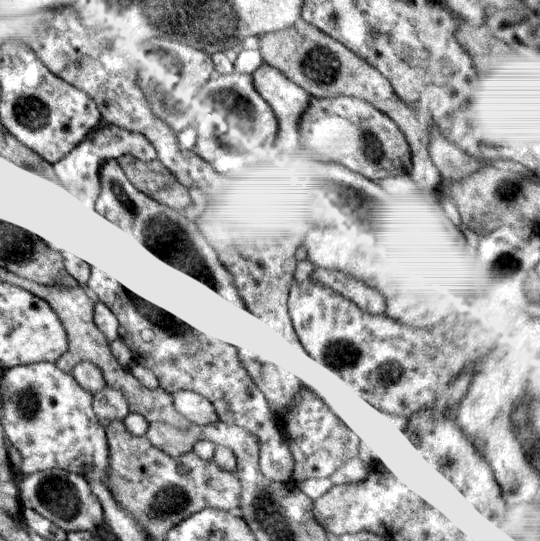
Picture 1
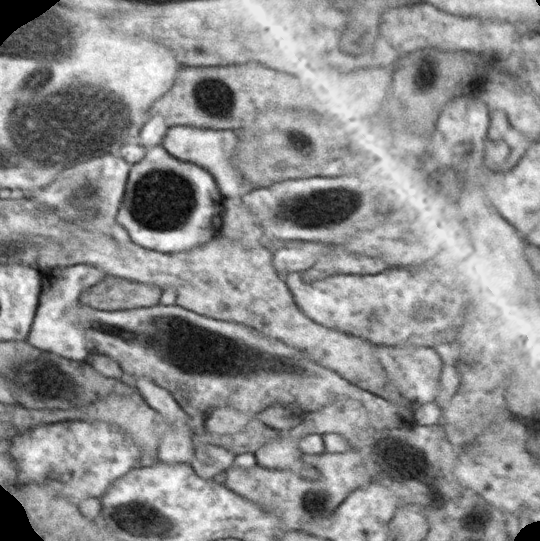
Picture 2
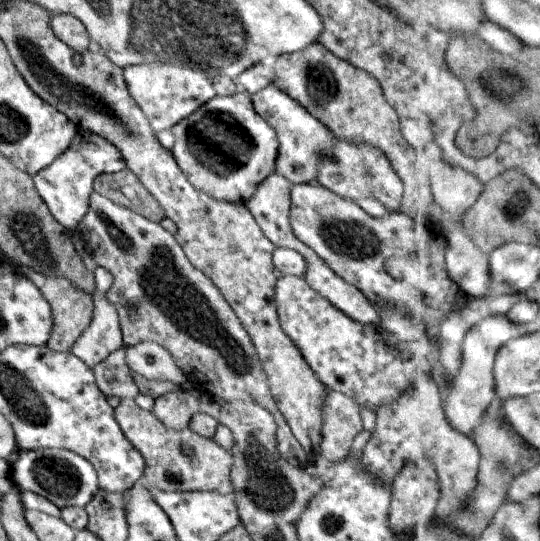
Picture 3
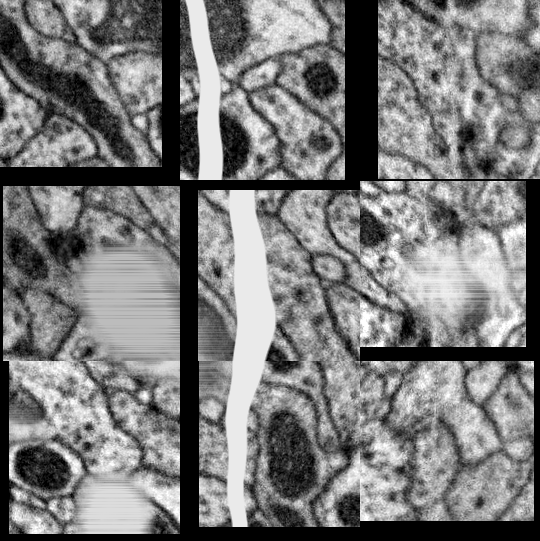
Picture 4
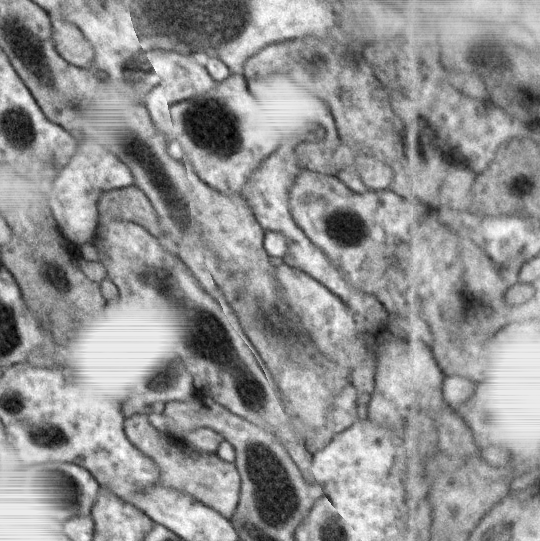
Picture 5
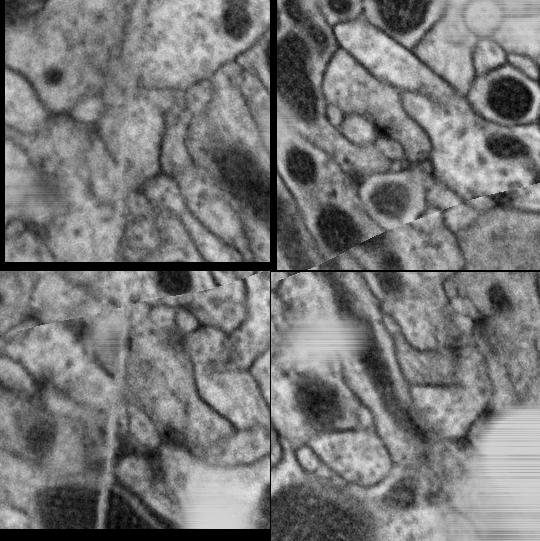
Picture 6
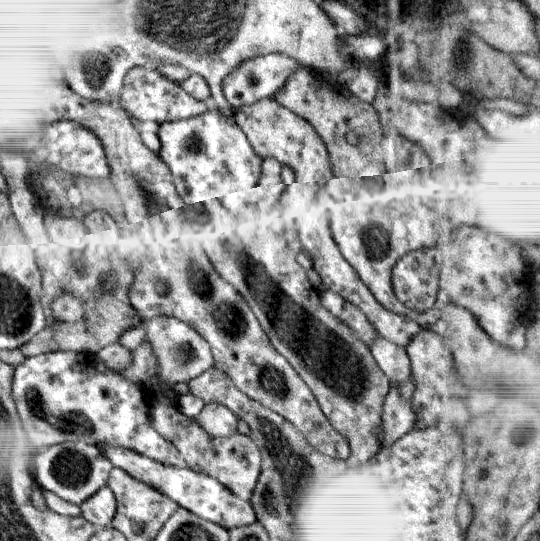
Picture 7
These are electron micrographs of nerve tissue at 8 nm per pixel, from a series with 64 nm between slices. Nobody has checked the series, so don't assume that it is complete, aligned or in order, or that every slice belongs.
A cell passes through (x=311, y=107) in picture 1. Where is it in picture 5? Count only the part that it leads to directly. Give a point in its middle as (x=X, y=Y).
(x=375, y=174)

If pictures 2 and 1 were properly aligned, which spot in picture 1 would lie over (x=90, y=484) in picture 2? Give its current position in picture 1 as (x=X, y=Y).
(x=2, y=348)

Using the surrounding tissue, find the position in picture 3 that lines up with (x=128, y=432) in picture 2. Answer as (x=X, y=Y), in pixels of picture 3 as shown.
(x=61, y=313)

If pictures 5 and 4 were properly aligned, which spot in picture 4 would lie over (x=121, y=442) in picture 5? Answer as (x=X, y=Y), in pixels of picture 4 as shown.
(x=107, y=419)

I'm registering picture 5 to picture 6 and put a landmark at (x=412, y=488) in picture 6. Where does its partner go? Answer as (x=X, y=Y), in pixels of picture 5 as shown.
(x=123, y=83)

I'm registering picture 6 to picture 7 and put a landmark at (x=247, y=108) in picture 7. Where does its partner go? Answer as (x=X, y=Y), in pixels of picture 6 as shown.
(x=260, y=419)

